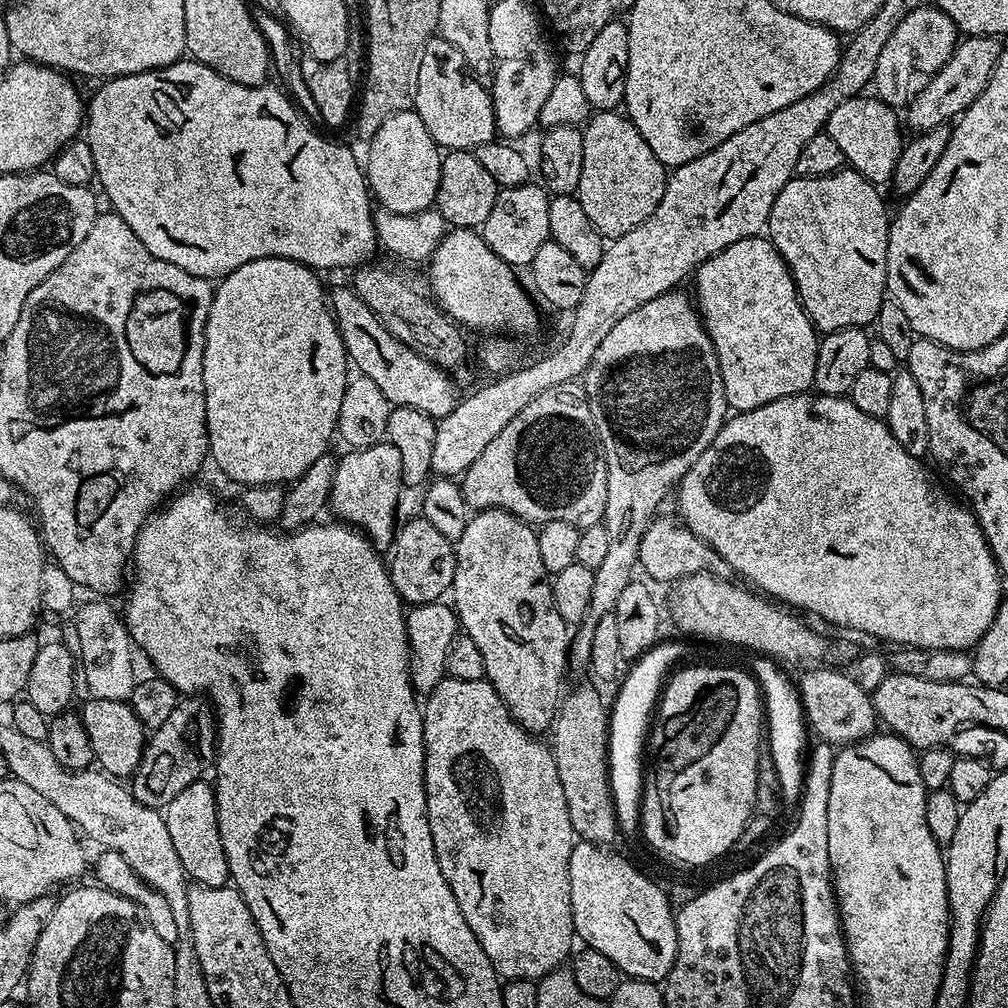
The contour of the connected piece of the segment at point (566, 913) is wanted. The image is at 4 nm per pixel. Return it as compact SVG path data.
M453 676L440 680L434 690L427 693L422 704L424 718L424 793L426 794L426 810L430 838L434 842L434 854L438 858L438 866L442 870L442 878L450 886L454 894L454 902L458 902L458 910L462 910L462 918L466 918L466 926L474 930L474 938L482 946L486 958L490 958L490 966L494 966L501 981L531 980L539 982L543 976L561 967L569 959L576 936L576 927L572 921L572 903L570 902L570 854L574 843L574 833L570 822L570 810L566 810L566 794L562 794L562 782L558 778L558 766L552 756L552 749L543 739L528 733L510 714L510 710L502 702L498 690L486 678L483 680L459 680Z

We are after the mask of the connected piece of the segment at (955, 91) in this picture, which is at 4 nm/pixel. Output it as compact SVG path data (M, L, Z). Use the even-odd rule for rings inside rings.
M969 36L961 39L949 61L929 78L928 84L916 96L911 97L906 108L906 111L908 110L908 120L906 116L907 127L909 124L913 128L911 131L919 134L929 132L931 128L936 128L939 124L948 124L955 121L960 113L964 112L976 101L978 94L982 94L982 90L998 62L1001 47L1001 41L995 36Z

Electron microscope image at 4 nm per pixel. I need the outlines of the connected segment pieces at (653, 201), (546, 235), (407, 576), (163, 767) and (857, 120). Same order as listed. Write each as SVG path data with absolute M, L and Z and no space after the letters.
M596 110L591 113L582 131L582 178L578 178L575 190L576 199L582 202L582 210L586 210L586 218L594 222L594 226L605 238L615 238L622 234L630 234L634 226L646 222L654 210L658 210L658 202L662 202L662 194L668 185L668 176L662 162L654 158L654 150L646 146L646 138L638 134L627 115L616 110Z
M529 182L513 188L500 188L494 198L494 207L482 225L482 235L486 246L498 254L502 262L513 266L531 265L534 254L542 247L542 242L550 239L550 196L539 183Z
M423 518L408 520L399 525L391 545L392 564L390 560L390 575L392 585L405 605L434 604L440 596L449 591L456 569L456 550L453 541L442 538L434 526Z
M200 698L181 699L174 714L170 714L170 718L166 718L166 722L162 722L162 726L147 737L140 764L130 777L131 794L142 806L163 809L174 798L178 798L186 786L205 775L204 764L213 763L218 720L213 709L203 702Z
M867 95L851 96L842 106L834 109L826 125L826 131L834 143L842 149L845 161L870 181L871 184L884 186L898 166L898 156L902 154L906 136L900 133L902 120L896 117L897 109L877 98L867 100Z

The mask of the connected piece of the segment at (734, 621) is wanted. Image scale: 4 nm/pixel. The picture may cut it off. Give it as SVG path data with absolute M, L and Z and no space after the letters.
M700 572L696 576L686 576L682 580L675 581L671 585L673 622L688 636L701 636L704 640L721 640L724 644L737 644L740 648L753 648L753 653L765 654L781 663L804 664L800 666L846 666L859 655L860 648L854 643L832 643L826 637L806 626L800 619L788 614L787 609L730 583L732 582L729 579L710 576L706 572Z

